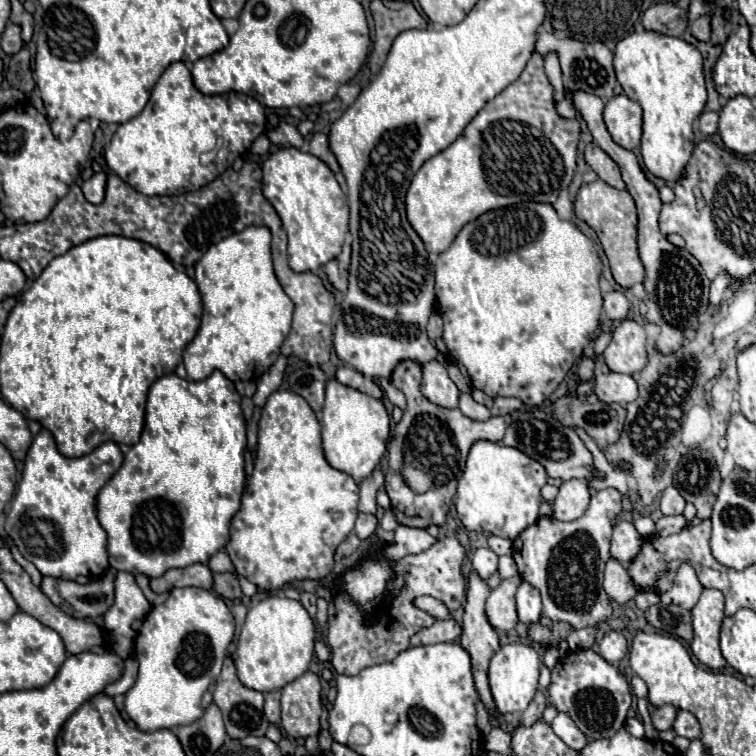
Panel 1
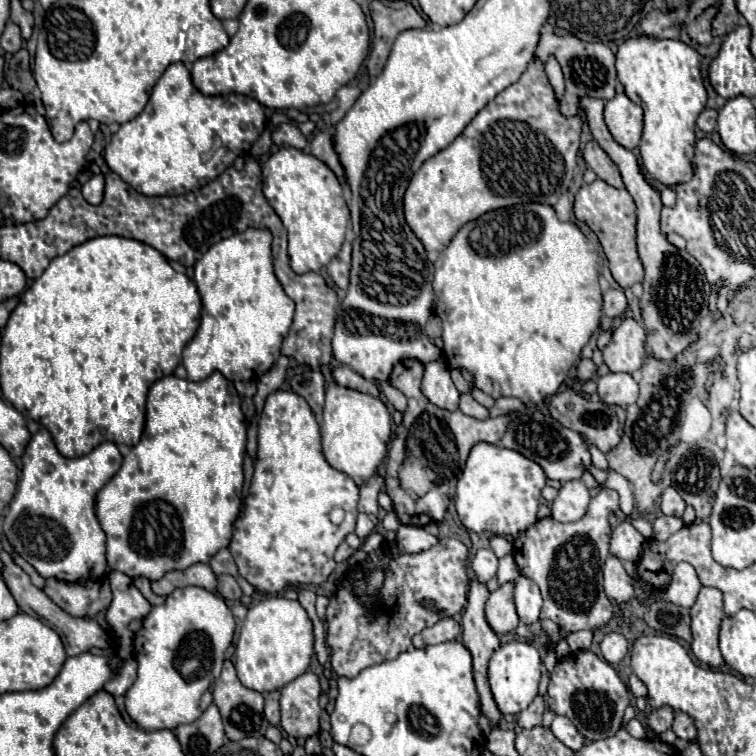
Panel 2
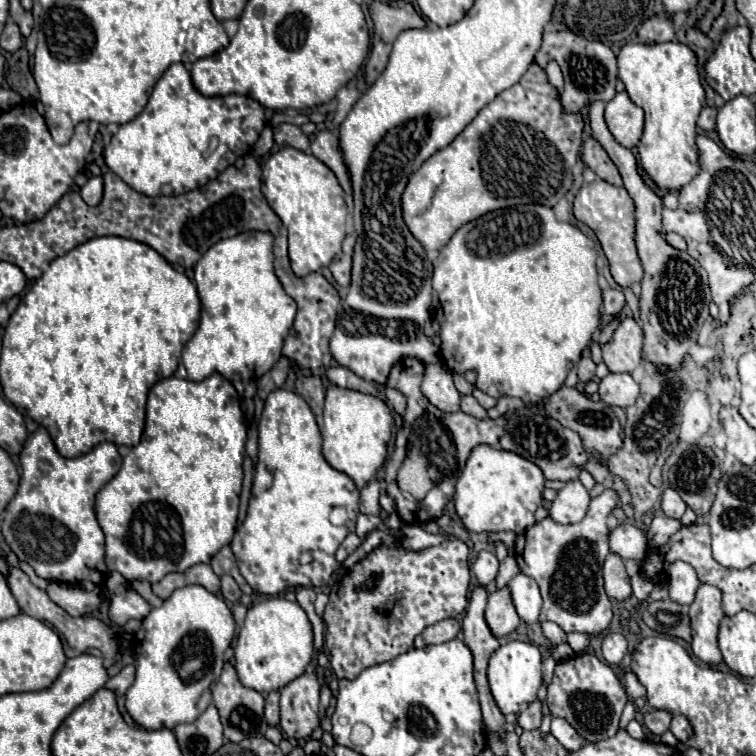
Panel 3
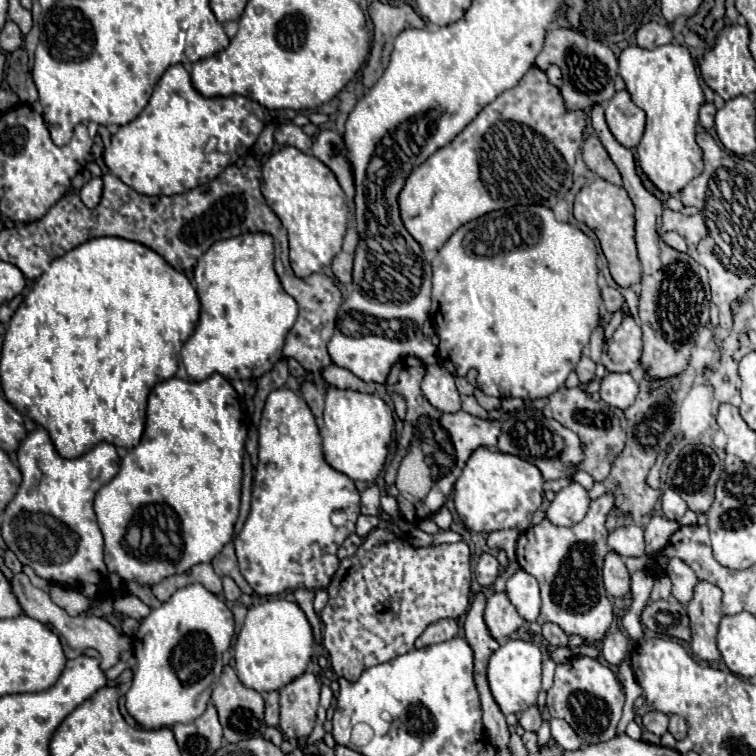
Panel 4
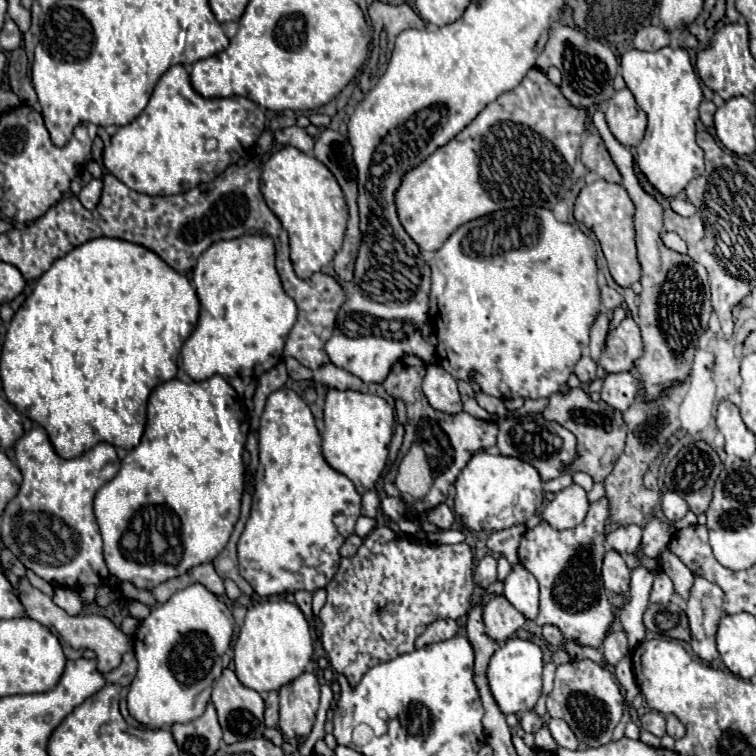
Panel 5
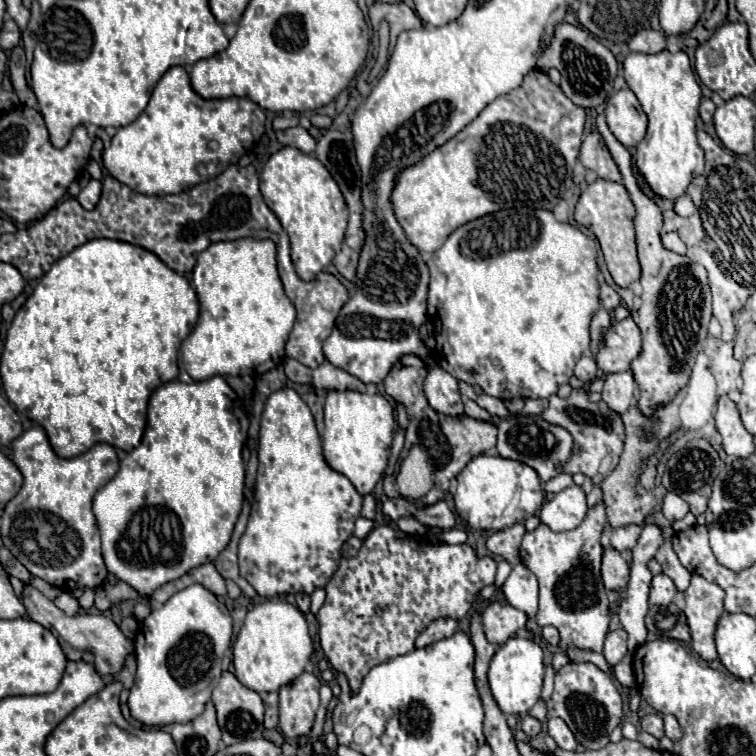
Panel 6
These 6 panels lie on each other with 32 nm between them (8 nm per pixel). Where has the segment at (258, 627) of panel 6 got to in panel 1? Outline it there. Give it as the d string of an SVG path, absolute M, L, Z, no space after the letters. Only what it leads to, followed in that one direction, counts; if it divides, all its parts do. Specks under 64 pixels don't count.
M268 596L248 608L246 622L238 640L238 678L246 688L258 692L282 690L288 682L296 680L308 670L314 654L316 628L306 608L286 596Z

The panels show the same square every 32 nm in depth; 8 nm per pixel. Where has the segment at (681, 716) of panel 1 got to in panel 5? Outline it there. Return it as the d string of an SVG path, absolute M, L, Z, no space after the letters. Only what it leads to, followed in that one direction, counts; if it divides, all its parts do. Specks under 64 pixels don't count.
M668 714L666 716L666 720L668 720L668 726L666 726L666 732L674 738L674 740L678 740L678 738L682 738L684 734L686 734L686 728L684 728L684 724L676 718L676 716L672 716L672 714Z

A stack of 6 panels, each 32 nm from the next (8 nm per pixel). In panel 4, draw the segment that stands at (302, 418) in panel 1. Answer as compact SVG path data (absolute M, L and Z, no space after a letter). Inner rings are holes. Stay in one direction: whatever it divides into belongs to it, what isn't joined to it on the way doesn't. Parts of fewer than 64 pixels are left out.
M278 388L268 394L266 406L262 412L262 420L258 424L258 434L260 434L260 440L258 440L260 462L254 472L250 514L244 522L244 528L234 538L234 550L236 550L240 574L252 586L252 590L260 596L282 594L286 590L296 590L296 588L326 588L340 564L340 560L336 558L336 550L346 540L346 536L354 532L354 524L360 514L360 494L348 476L334 470L324 460L322 438L314 422L314 414L310 412L308 404L292 390ZM338 508L346 510L348 514L346 524L340 528L330 522L330 514ZM304 550L312 550L308 552L312 554L312 560L316 560L312 568L308 564L302 564L300 560L300 556L306 554Z

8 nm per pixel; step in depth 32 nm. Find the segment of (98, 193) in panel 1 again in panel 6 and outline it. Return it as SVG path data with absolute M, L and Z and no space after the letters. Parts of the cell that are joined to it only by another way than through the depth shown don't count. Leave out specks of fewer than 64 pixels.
M90 180L78 194L78 202L86 208L86 210L92 210L98 200L100 200L100 194L102 194L102 182L98 180Z

